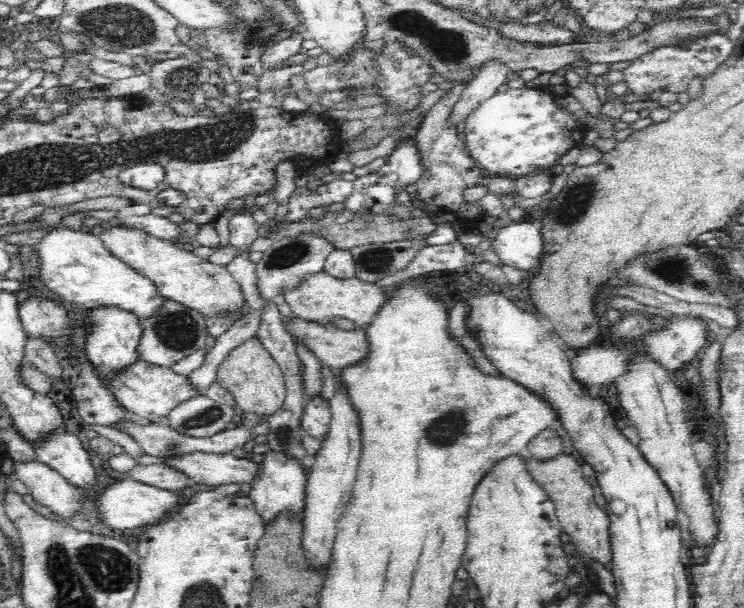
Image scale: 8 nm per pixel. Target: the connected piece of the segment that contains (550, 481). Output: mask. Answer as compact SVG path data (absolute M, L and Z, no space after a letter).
M560 454L554 458L546 458L546 460L539 460L533 456L522 458L524 458L526 471L530 474L532 481L536 482L536 485L540 486L552 500L562 532L571 536L570 542L574 543L576 553L583 555L591 562L608 564L611 559L610 521L604 508L598 507L595 502L595 488L584 479L580 462L572 454Z

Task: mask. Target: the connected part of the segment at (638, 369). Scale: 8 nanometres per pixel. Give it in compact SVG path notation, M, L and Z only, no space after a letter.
M638 356L628 362L628 374L616 380L616 388L620 405L641 437L638 450L642 452L646 463L654 468L662 483L666 484L674 500L684 543L689 544L691 549L706 546L713 548L720 538L721 528L717 499L707 482L706 470L699 466L694 457L690 439L695 428L686 423L685 393L682 387L659 364Z

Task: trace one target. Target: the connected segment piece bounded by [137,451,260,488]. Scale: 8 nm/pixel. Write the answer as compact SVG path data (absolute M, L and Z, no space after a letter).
M184 452L184 454L172 454L172 456L151 456L150 454L144 454L141 457L141 461L137 462L137 465L164 465L182 473L186 476L191 484L199 484L202 486L209 486L214 488L222 484L236 484L250 483L256 474L258 474L258 468L260 464L246 458L237 458L232 454L213 454L213 452Z

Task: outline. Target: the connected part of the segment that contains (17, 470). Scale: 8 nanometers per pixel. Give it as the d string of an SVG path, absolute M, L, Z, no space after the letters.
M37 460L14 462L12 475L14 475L14 480L20 480L20 482L24 483L27 494L32 496L34 502L51 509L55 515L68 519L80 514L80 502L74 497L76 487L50 466Z

